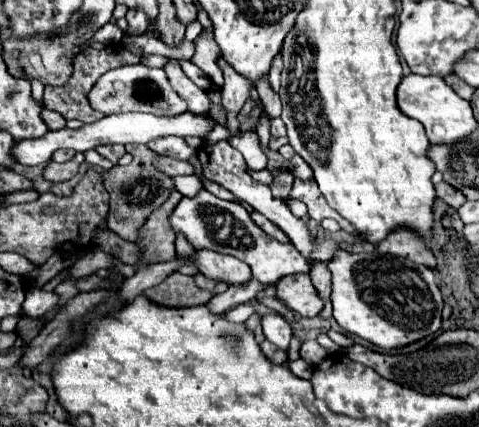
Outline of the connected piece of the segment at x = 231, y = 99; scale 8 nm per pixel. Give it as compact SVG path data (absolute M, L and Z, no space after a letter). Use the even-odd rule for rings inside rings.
M223 56L217 58L217 66L223 70L223 76L225 76L225 84L221 88L221 98L223 98L221 102L223 102L225 110L227 110L227 126L231 130L239 130L237 112L241 110L241 106L249 98L249 92L251 92L253 82L247 76L237 74L233 70L233 66L225 62Z

